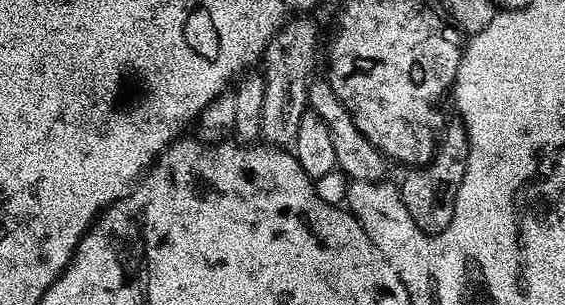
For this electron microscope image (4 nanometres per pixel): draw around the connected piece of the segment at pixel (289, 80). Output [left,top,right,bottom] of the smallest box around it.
[260,16,317,147]

